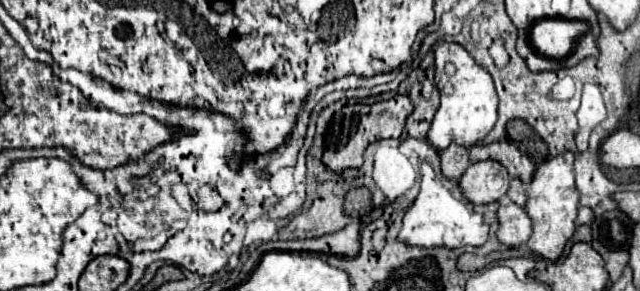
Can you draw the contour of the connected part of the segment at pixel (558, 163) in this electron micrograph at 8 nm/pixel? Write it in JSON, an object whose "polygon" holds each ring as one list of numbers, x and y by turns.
{"polygon":[[562,154,546,160,534,172,534,178,528,184,526,196,528,196,528,202,526,202,524,210,532,220,532,236,528,240,528,248,538,256,556,262,562,256,566,242,572,238,572,234,576,230,574,220,576,220,576,212,578,212,580,194,574,186,574,170,572,170,572,162,570,162,570,154,568,154,568,160]]}

